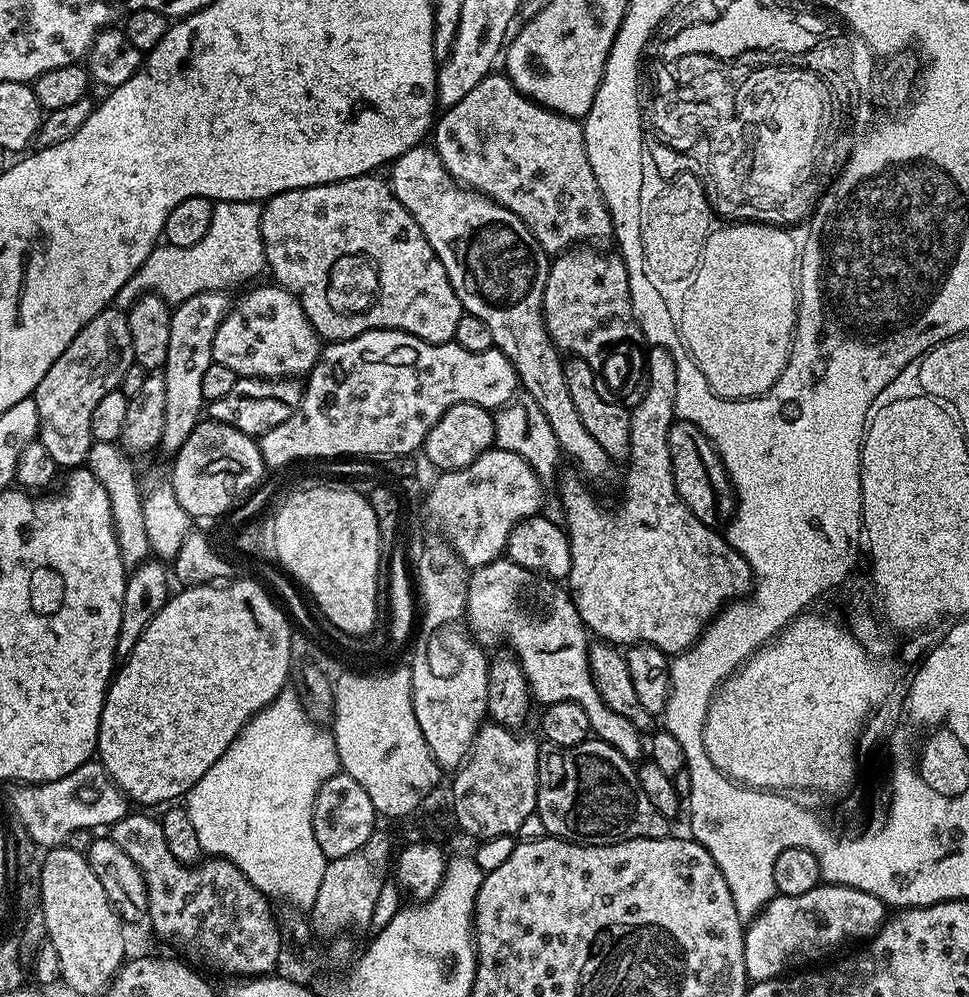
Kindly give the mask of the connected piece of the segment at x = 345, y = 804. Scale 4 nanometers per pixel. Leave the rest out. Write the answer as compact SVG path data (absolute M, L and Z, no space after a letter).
M343 772L326 780L315 796L314 836L321 847L324 858L334 860L359 851L376 829L378 813L374 810L370 796L354 778Z

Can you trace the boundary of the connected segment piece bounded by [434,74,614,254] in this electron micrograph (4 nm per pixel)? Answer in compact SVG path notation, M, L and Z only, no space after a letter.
M496 75L482 78L482 82L478 82L466 98L462 98L462 102L453 108L443 109L442 115L435 121L434 147L442 158L442 166L446 166L457 184L490 197L522 218L546 253L559 254L569 248L609 239L614 221L602 198L602 190L598 190L598 178L594 178L594 170L590 170L583 123L543 108L529 96L523 96L507 75Z

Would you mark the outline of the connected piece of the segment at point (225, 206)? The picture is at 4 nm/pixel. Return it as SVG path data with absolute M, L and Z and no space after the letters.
M222 200L213 203L210 230L206 238L194 246L174 246L164 242L138 266L138 270L118 290L115 303L130 306L140 296L160 296L170 305L186 302L194 294L228 292L239 284L247 285L261 271L265 271L264 243L260 225L261 205L255 200Z

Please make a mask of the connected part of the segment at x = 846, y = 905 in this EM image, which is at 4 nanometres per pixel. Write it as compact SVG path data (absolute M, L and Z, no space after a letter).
M821 882L814 890L806 890L806 894L776 894L756 917L747 921L744 930L744 957L749 981L783 977L791 973L788 972L791 968L812 964L851 940L867 941L876 935L887 916L887 905L874 894L865 894L863 890L841 884Z

